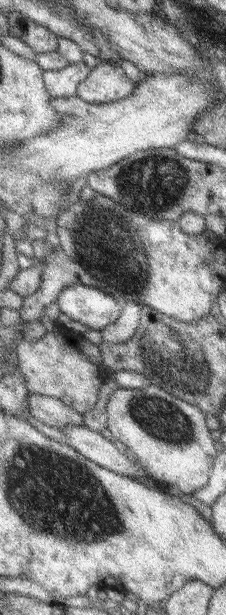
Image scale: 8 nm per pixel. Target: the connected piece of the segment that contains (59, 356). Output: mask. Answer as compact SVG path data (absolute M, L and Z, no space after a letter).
M58 323L57 326L58 332L49 332L43 339L35 342L21 339L17 343L21 375L32 393L58 398L76 408L77 412L87 414L99 402L99 392L108 376L103 352L100 346L92 344L81 334L68 332Z

